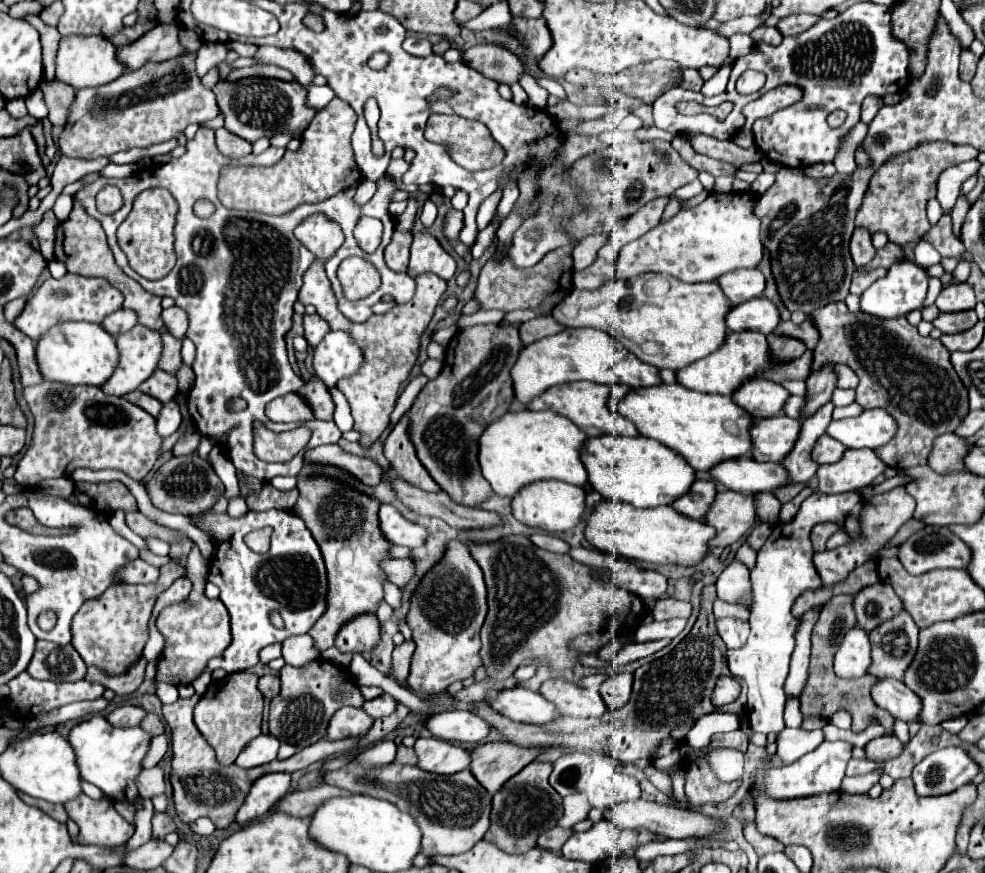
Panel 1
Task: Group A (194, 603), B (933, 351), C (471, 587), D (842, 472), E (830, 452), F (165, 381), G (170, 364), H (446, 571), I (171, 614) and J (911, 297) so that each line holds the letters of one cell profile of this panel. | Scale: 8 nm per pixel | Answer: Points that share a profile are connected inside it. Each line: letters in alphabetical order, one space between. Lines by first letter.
A I
B
C H
D
E
F
G
J

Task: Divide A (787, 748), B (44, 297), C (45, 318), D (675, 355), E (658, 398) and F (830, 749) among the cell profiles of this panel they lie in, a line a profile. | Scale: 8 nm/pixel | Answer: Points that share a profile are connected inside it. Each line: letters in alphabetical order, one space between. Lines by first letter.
A
B C
D
E
F

